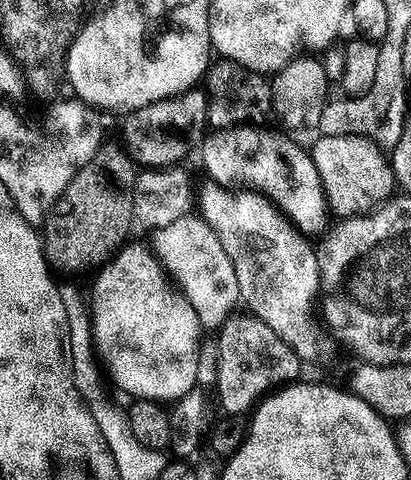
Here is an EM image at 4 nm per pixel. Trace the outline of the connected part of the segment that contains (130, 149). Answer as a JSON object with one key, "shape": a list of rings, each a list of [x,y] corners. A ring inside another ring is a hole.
{"shape":[[[199,87],[177,96],[136,108],[124,120],[122,147],[137,165],[144,168],[169,169],[181,163],[180,159],[204,136],[208,123],[208,98]]]}

